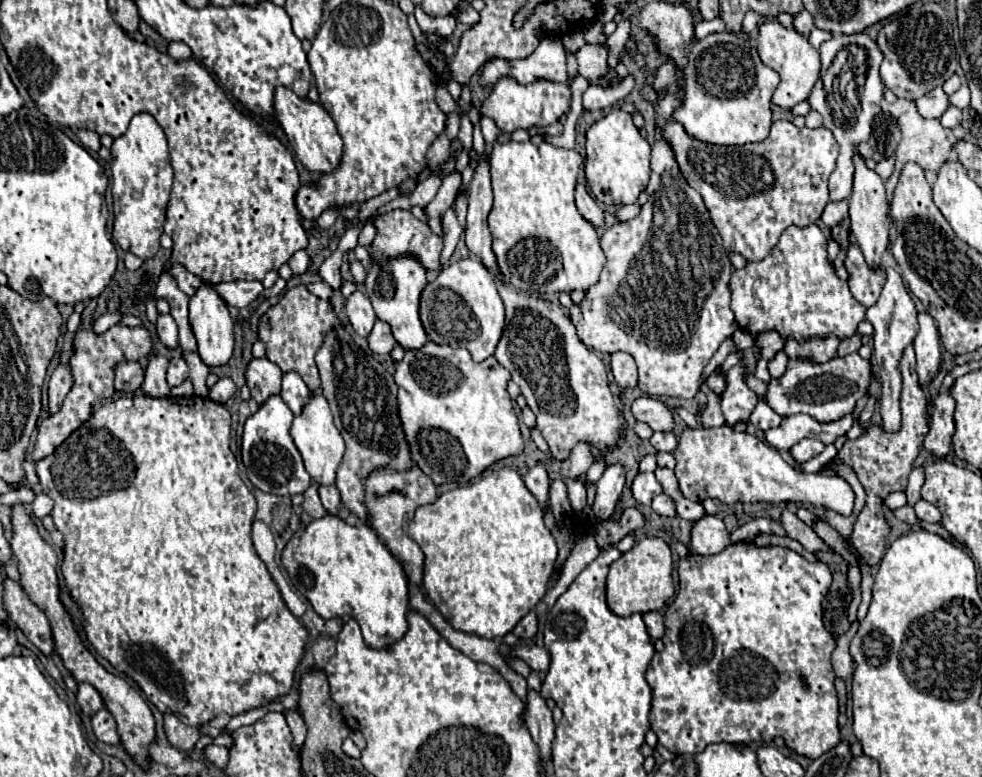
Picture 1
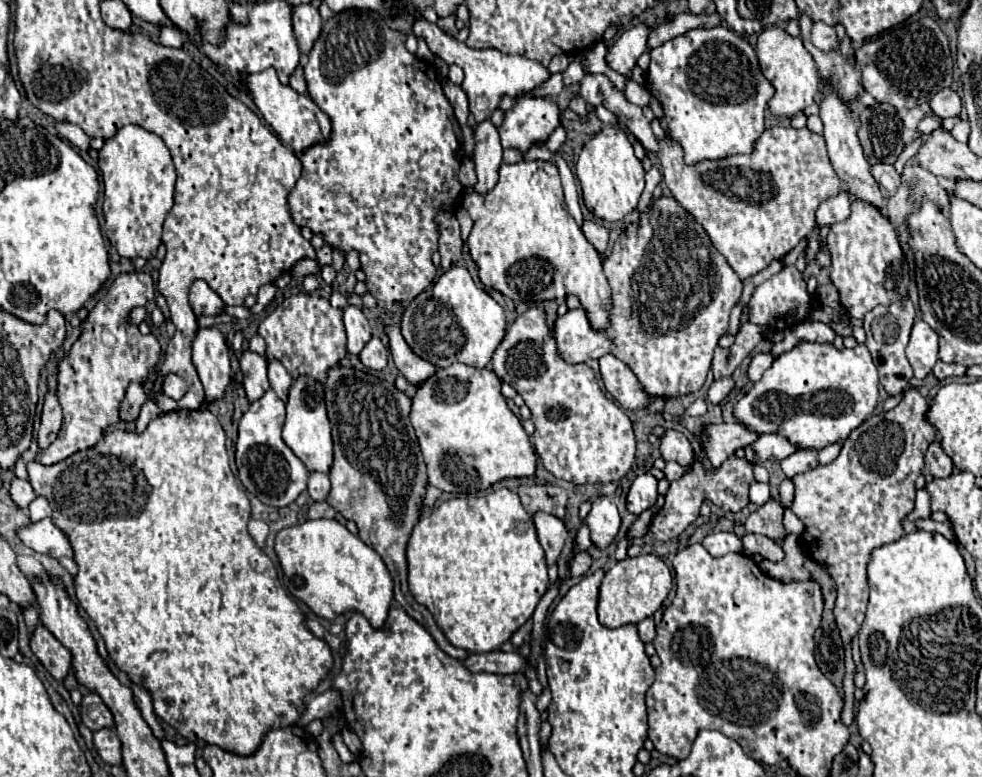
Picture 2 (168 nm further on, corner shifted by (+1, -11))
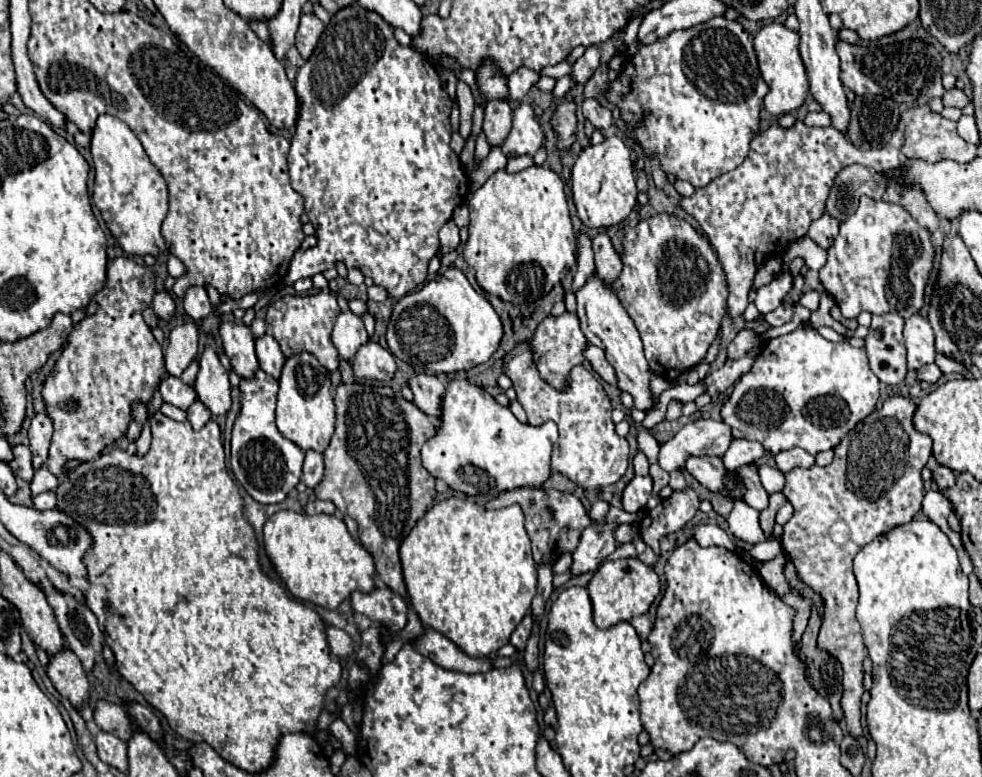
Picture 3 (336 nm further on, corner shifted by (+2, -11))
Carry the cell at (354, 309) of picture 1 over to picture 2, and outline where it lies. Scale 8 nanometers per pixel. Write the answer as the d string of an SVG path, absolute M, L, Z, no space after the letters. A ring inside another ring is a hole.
M348 305L344 307L344 327L348 335L348 351L358 355L370 339L370 323L358 307Z

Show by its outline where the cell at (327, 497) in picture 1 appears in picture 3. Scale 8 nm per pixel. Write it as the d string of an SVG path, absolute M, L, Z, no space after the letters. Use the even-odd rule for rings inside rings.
M313 449L305 451L305 463L303 463L303 475L301 475L303 483L313 489L321 481L321 475L323 475L323 455Z

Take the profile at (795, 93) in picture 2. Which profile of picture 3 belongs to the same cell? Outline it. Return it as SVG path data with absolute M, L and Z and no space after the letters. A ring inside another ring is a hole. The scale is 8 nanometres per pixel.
M775 21L767 23L755 35L755 53L757 53L757 59L759 59L759 71L761 71L761 77L765 79L765 83L769 85L769 93L765 95L765 109L773 115L785 115L785 113L791 113L791 111L799 109L809 95L809 79L805 75L805 65L799 57L797 47L799 47L799 33L787 29L783 23L775 23Z

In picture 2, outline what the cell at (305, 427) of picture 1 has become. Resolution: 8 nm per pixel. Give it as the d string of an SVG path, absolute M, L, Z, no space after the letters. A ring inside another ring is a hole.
M296 379L292 383L288 403L286 403L286 423L282 429L282 439L294 451L294 455L306 465L308 471L330 473L334 451L332 451L330 421L326 415L322 383L314 383L312 379Z

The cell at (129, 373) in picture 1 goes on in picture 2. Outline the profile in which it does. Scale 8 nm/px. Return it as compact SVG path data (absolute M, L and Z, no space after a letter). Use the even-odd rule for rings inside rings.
M130 383L128 391L120 403L120 419L122 421L134 421L140 413L140 407L146 401L146 393L140 383Z

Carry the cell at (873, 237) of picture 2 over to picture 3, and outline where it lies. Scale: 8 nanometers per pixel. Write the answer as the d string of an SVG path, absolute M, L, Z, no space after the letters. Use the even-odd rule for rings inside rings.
M863 197L859 209L841 223L839 235L827 251L827 263L819 271L819 279L825 291L835 297L843 317L857 317L861 311L869 311L873 315L895 311L907 319L919 313L925 303L925 285L929 281L933 261L935 247L927 227L921 227L909 211L897 203ZM895 237L903 241L903 255L901 245L893 247ZM901 259L903 269L897 267L901 265Z

